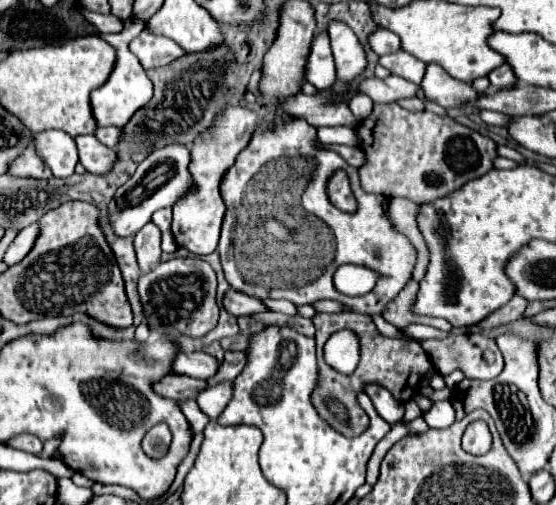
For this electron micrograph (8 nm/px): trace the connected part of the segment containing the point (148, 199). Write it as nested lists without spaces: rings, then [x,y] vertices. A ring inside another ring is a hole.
[[[173,144],[169,148],[161,148],[161,150],[153,152],[153,156],[147,156],[139,164],[133,178],[129,178],[127,184],[123,184],[115,192],[113,200],[107,206],[107,216],[109,216],[109,224],[111,224],[113,232],[119,238],[135,236],[143,228],[143,224],[151,220],[155,210],[165,208],[165,206],[173,206],[173,202],[177,202],[177,198],[181,198],[181,194],[185,194],[191,188],[191,176],[189,176],[187,164],[189,164],[189,150],[181,148],[179,144]],[[159,166],[167,166],[169,178],[165,178],[163,182],[157,180]]]

